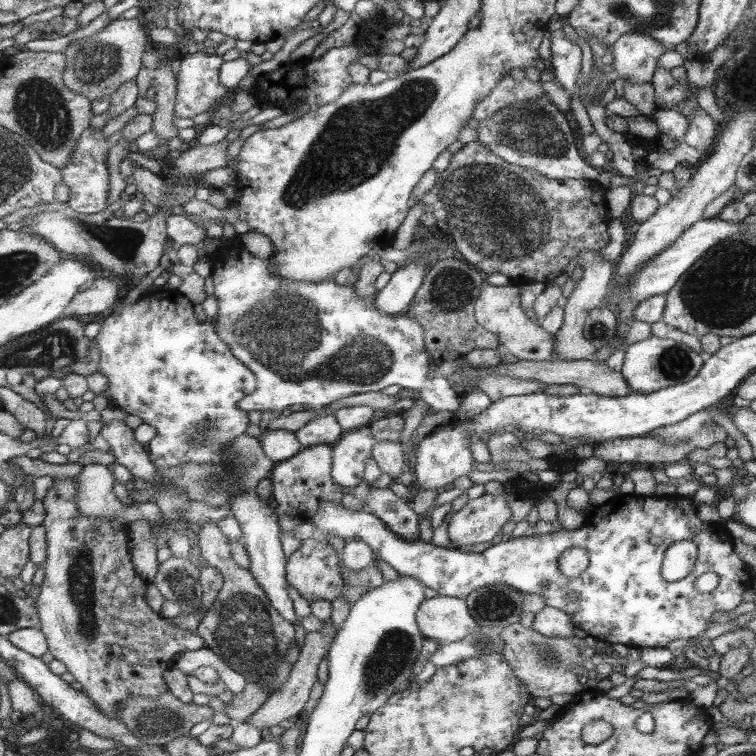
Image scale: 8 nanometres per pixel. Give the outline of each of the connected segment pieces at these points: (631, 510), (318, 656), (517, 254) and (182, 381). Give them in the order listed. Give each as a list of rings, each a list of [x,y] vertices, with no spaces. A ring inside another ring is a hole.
[[[618,493],[614,495],[608,502],[603,505],[597,505],[590,512],[590,514],[586,517],[586,524],[583,527],[575,530],[566,530],[564,528],[554,531],[553,533],[540,534],[536,536],[532,536],[528,533],[527,536],[514,538],[512,537],[510,540],[504,542],[503,540],[493,544],[492,547],[487,548],[485,550],[479,551],[471,551],[461,550],[460,548],[453,547],[444,547],[444,546],[436,546],[431,541],[424,541],[423,539],[402,539],[395,532],[392,532],[391,529],[388,528],[387,524],[384,524],[383,520],[380,520],[379,516],[376,516],[375,513],[371,513],[365,508],[352,510],[352,508],[344,508],[342,507],[342,502],[334,502],[334,501],[320,501],[320,505],[318,505],[318,509],[316,509],[316,515],[314,518],[310,519],[310,523],[313,526],[316,526],[316,529],[319,531],[317,536],[326,536],[328,534],[334,534],[334,536],[341,536],[344,539],[354,538],[359,539],[368,546],[371,546],[371,549],[375,552],[375,556],[378,556],[378,559],[384,560],[384,562],[388,562],[396,572],[400,575],[408,575],[416,577],[416,579],[420,580],[420,583],[424,584],[425,587],[430,587],[432,590],[436,590],[438,595],[444,595],[449,597],[456,597],[459,599],[466,600],[468,595],[472,594],[472,592],[476,590],[480,590],[482,587],[490,587],[492,584],[496,583],[504,583],[510,587],[516,587],[518,591],[523,592],[524,595],[528,593],[540,593],[540,595],[544,596],[544,601],[546,601],[547,606],[552,606],[554,608],[558,608],[563,612],[566,612],[570,616],[570,621],[576,628],[580,630],[584,630],[589,636],[595,637],[597,640],[606,641],[609,644],[626,644],[628,646],[635,646],[641,648],[667,648],[669,642],[672,640],[691,640],[694,637],[699,636],[700,634],[704,634],[710,626],[708,626],[708,620],[710,616],[714,612],[724,612],[725,615],[736,609],[739,604],[742,602],[746,602],[744,600],[744,590],[748,590],[750,588],[750,582],[752,582],[752,578],[750,578],[750,572],[748,572],[748,567],[744,562],[742,562],[742,558],[734,552],[734,546],[732,546],[732,542],[730,542],[730,534],[728,534],[729,530],[724,528],[724,522],[714,522],[708,523],[700,520],[697,513],[697,507],[694,503],[692,503],[690,496],[679,496],[678,494],[668,495],[668,496],[644,496],[644,495],[636,495],[633,494],[622,494]],[[650,536],[657,536],[662,540],[666,540],[666,546],[652,546],[650,542],[648,542],[648,538]],[[678,541],[694,541],[696,545],[698,545],[698,558],[696,558],[696,564],[694,564],[694,568],[690,574],[686,575],[686,578],[682,578],[682,580],[678,581],[668,581],[663,576],[663,559],[666,556],[666,552],[670,544],[678,542]],[[568,548],[582,548],[582,550],[586,550],[588,552],[588,567],[578,575],[578,577],[569,578],[564,575],[560,569],[558,569],[558,560],[560,560],[560,556],[562,556],[562,552],[566,552]],[[704,572],[716,572],[720,577],[718,586],[712,591],[708,593],[703,593],[698,591],[695,588],[695,581]],[[542,582],[550,582],[548,585],[543,586]],[[567,594],[578,594],[578,600],[575,602],[570,602],[568,600]]]
[[[331,619],[322,622],[322,629],[320,631],[308,631],[300,642],[300,656],[294,663],[295,666],[292,667],[291,674],[288,675],[288,682],[282,683],[278,689],[272,691],[268,700],[254,712],[252,718],[246,720],[246,723],[262,730],[265,726],[270,728],[276,724],[287,725],[288,718],[298,715],[299,712],[304,709],[310,698],[312,687],[314,683],[317,682],[318,666],[320,666],[320,662],[322,662],[322,659],[326,656],[330,643],[333,642],[335,636],[336,627],[334,627],[334,623],[332,623]]]
[[[478,141],[466,143],[462,148],[458,149],[452,155],[450,165],[446,170],[440,173],[439,182],[436,182],[434,192],[438,194],[441,199],[441,205],[447,209],[447,217],[450,234],[452,234],[452,240],[456,242],[458,246],[458,252],[462,254],[462,258],[468,262],[468,264],[474,264],[479,271],[485,274],[504,274],[508,278],[522,278],[522,280],[538,280],[544,281],[544,284],[554,284],[555,278],[558,278],[561,274],[564,274],[564,268],[568,266],[568,262],[578,256],[578,253],[582,249],[590,249],[592,251],[600,251],[602,247],[606,246],[610,242],[610,236],[608,236],[608,208],[606,208],[606,200],[604,196],[598,192],[602,190],[599,181],[595,180],[578,180],[578,179],[564,179],[556,180],[551,177],[544,176],[544,173],[536,172],[534,168],[522,168],[516,164],[510,164],[508,161],[500,158],[496,153],[488,150],[484,144],[480,144]]]
[[[161,288],[156,291],[147,292],[138,298],[136,302],[117,302],[113,306],[110,315],[102,322],[98,335],[94,339],[100,350],[101,357],[98,372],[104,373],[109,381],[108,389],[103,395],[108,397],[108,401],[114,405],[114,409],[118,408],[126,411],[129,415],[140,417],[144,423],[148,423],[148,425],[156,429],[156,436],[150,442],[147,442],[146,449],[150,453],[151,461],[158,468],[171,468],[172,466],[183,466],[188,463],[217,462],[218,457],[224,455],[224,449],[228,449],[228,445],[232,443],[232,440],[246,432],[250,420],[248,420],[246,412],[239,405],[248,395],[252,395],[259,385],[255,374],[234,356],[230,350],[230,346],[220,338],[213,321],[200,322],[194,316],[192,303],[191,300],[186,300],[182,293],[172,288],[166,290]]]

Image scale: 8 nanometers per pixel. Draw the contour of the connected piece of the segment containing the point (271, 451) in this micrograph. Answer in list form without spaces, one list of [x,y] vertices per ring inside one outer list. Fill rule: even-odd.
[[[277,429],[262,435],[262,448],[264,454],[276,464],[292,458],[303,446],[296,432]]]

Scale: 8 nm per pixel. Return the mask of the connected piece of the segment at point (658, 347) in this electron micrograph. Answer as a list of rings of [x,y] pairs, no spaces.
[[[652,335],[646,340],[628,346],[621,374],[630,386],[632,394],[646,395],[676,384],[688,383],[699,375],[704,362],[705,356],[695,352],[683,342]]]

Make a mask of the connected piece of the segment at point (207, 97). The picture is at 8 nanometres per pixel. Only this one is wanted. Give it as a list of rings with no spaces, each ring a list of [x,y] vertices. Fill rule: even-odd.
[[[202,51],[196,53],[182,53],[181,64],[178,70],[178,80],[176,87],[176,98],[174,114],[178,118],[194,118],[197,114],[207,112],[210,114],[212,108],[216,108],[227,99],[228,94],[232,94],[228,88],[224,88],[218,82],[218,68],[222,64],[222,58],[218,55],[208,56]]]

